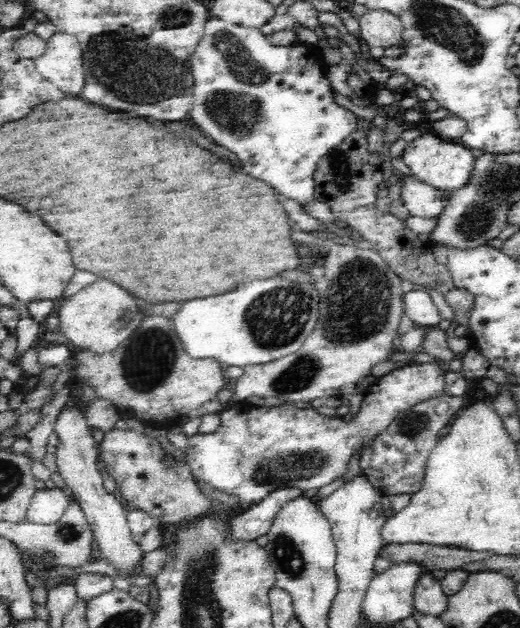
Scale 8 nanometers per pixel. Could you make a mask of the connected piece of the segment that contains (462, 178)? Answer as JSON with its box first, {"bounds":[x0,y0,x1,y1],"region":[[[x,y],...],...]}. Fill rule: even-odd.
{"bounds":[401,133,476,207],"region":[[[425,133],[404,146],[401,159],[416,179],[444,191],[446,194],[444,207],[446,207],[450,193],[468,185],[475,168],[476,157],[470,152],[470,148],[457,141],[448,142],[439,139],[434,134]]]}

